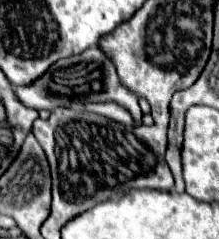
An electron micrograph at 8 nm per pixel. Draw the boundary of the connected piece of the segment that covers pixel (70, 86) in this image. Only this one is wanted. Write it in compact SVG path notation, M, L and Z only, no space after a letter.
M90 47L90 49L86 49L86 53L56 61L48 69L48 73L44 73L32 85L18 87L16 95L26 107L32 107L32 109L38 109L38 111L40 109L54 111L58 107L84 109L86 103L116 101L116 103L124 105L132 113L132 117L134 117L134 121L138 125L142 125L142 121L140 121L142 111L140 111L140 105L138 105L138 97L134 93L130 93L130 89L124 89L124 85L118 81L118 73L114 69L114 63L110 61L110 57L100 47Z

